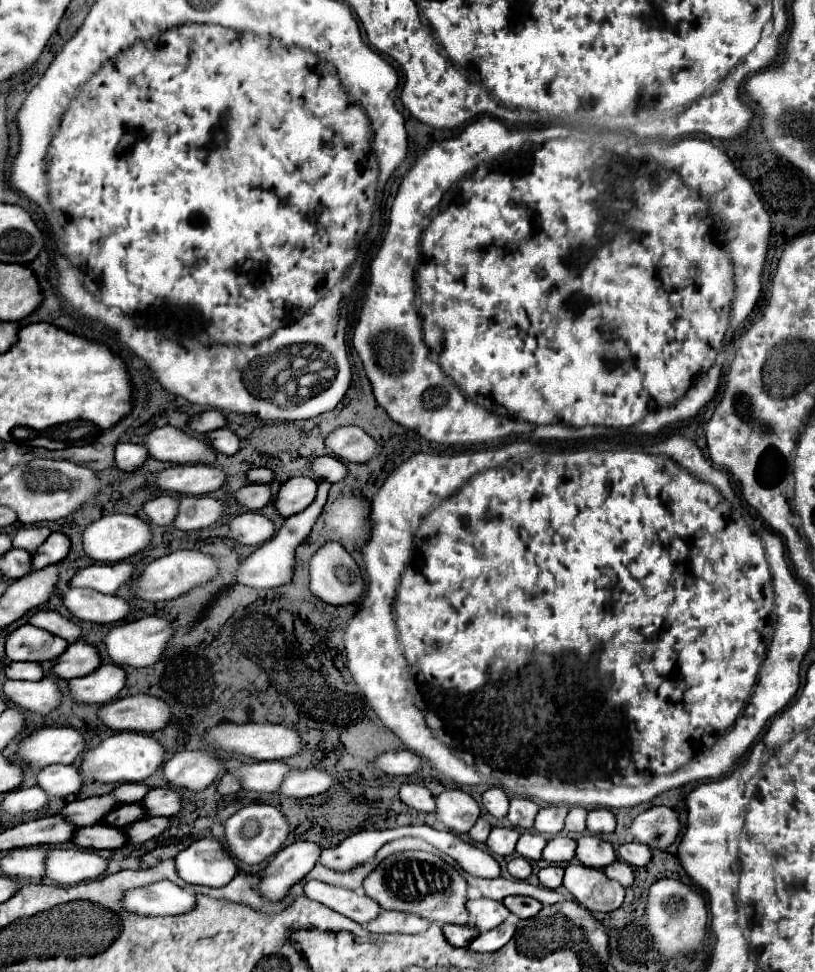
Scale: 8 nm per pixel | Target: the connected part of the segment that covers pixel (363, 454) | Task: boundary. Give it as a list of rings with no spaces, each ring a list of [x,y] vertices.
[[[340,427],[332,431],[326,439],[326,445],[336,457],[352,463],[368,463],[378,455],[376,441],[360,427]]]

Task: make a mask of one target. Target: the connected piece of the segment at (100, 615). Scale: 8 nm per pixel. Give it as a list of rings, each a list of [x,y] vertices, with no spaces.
[[[78,587],[64,595],[64,605],[74,617],[90,623],[114,623],[130,613],[130,603],[126,599]]]

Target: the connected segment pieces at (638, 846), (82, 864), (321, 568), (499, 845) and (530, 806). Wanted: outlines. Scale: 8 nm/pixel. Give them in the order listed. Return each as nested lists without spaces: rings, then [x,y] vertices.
[[[622,843],[620,849],[618,849],[618,855],[622,861],[626,861],[628,865],[636,865],[636,867],[642,867],[650,861],[652,857],[652,849],[644,843]]]
[[[52,849],[46,859],[46,877],[60,885],[100,877],[108,867],[108,859],[90,849]]]
[[[336,541],[326,543],[320,547],[314,557],[310,559],[310,591],[322,599],[328,605],[342,607],[342,605],[354,605],[364,595],[364,579],[356,565],[356,561],[350,557],[350,553]]]
[[[494,827],[490,831],[490,837],[486,841],[486,845],[490,847],[492,853],[496,855],[512,855],[516,841],[520,837],[520,831],[516,831],[514,827]]]
[[[512,797],[510,799],[510,811],[508,811],[508,821],[516,827],[516,829],[532,829],[534,825],[534,817],[540,811],[540,807],[528,799],[528,797]]]

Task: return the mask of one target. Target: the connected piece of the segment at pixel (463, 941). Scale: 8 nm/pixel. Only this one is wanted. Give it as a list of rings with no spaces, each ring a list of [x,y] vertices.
[[[444,925],[442,929],[444,929],[448,943],[454,947],[468,947],[472,939],[480,935],[480,931],[476,931],[476,927],[472,925]]]

